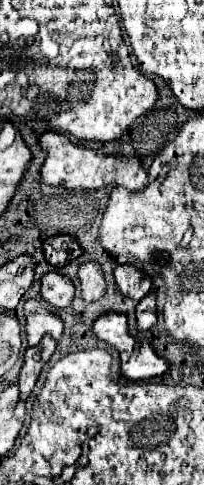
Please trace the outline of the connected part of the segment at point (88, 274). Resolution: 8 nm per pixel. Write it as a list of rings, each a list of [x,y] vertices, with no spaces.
[[[85,262],[79,268],[79,280],[81,280],[81,294],[85,302],[95,302],[99,300],[105,290],[107,290],[107,282],[103,276],[103,270],[97,262]]]

